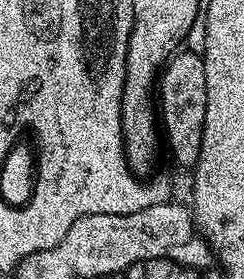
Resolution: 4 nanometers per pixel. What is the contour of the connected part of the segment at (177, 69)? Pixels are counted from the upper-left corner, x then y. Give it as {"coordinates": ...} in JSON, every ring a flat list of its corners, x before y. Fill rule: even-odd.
{"coordinates":[[179,51,166,62,161,74,160,80,156,85,156,101,160,106,160,129,164,134,164,145,170,153,174,156,174,161,178,165,186,165,186,167,192,167,200,159,200,143,204,139,204,111,208,111,208,87,206,86,206,80,204,79,204,63,202,62,201,56,197,52,185,53,185,51]]}

